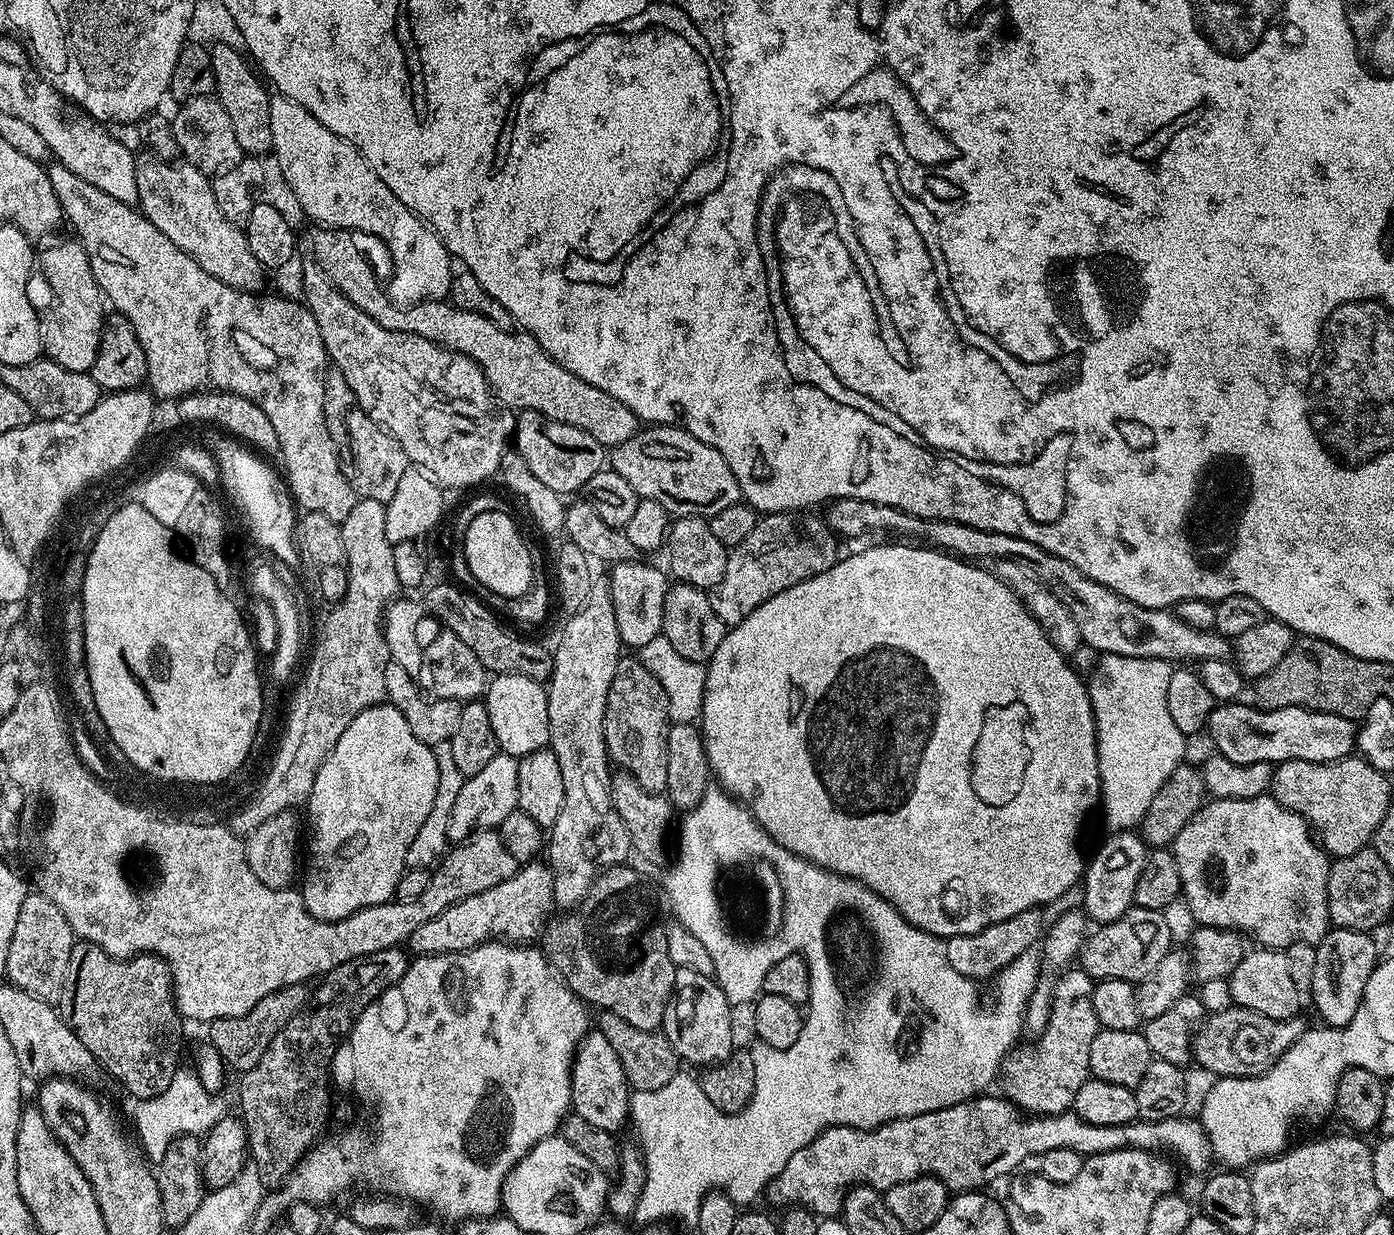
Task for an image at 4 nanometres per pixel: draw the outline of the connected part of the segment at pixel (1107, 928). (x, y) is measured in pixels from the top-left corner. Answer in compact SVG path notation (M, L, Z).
M1133 906L1122 914L1122 918L1099 925L1096 933L1093 936L1091 933L1080 947L1078 966L1093 981L1110 978L1133 982L1145 980L1173 947L1172 928L1164 915L1163 911Z

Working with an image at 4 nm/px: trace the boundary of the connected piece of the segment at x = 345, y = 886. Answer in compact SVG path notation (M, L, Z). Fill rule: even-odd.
M385 702L362 710L362 714L358 714L358 718L354 718L354 722L350 722L350 726L346 726L346 730L342 730L342 738L338 738L338 742L332 753L326 758L326 762L322 762L322 766L318 770L318 778L314 778L314 786L306 801L306 809L308 808L308 824L306 820L308 869L305 872L303 869L304 885L299 885L298 888L300 897L304 900L304 909L319 920L341 920L350 918L350 914L363 908L389 903L395 897L398 878L402 878L404 869L408 867L406 850L410 850L410 842L414 842L414 837L422 827L422 822L426 822L430 809L434 806L434 794L438 794L438 762L435 751L418 738L414 738L414 730L410 730L410 722L406 722L406 718L402 718L402 714L391 704Z

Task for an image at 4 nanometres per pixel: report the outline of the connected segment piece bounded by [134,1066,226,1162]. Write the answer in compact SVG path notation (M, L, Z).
M184 1066L176 1071L174 1078L170 1078L170 1086L166 1086L166 1090L149 1100L136 1100L135 1135L145 1157L152 1162L160 1160L162 1154L166 1154L166 1146L179 1136L203 1137L225 1115L226 1108L220 1098L202 1086L196 1071Z

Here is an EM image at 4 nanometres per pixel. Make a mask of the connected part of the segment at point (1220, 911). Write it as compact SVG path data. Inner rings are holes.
M1265 794L1258 798L1246 798L1245 800L1217 800L1205 803L1186 826L1178 834L1178 838L1172 841L1170 851L1174 862L1177 864L1178 878L1180 879L1180 891L1182 900L1188 903L1188 908L1192 911L1192 916L1196 919L1197 925L1209 924L1215 928L1231 928L1245 937L1253 936L1257 945L1273 950L1283 950L1289 948L1291 944L1306 942L1317 945L1323 936L1330 931L1330 921L1328 919L1328 869L1330 867L1329 857L1323 848L1314 839L1308 823L1296 812L1291 812L1286 806L1282 806L1276 801L1276 797Z

